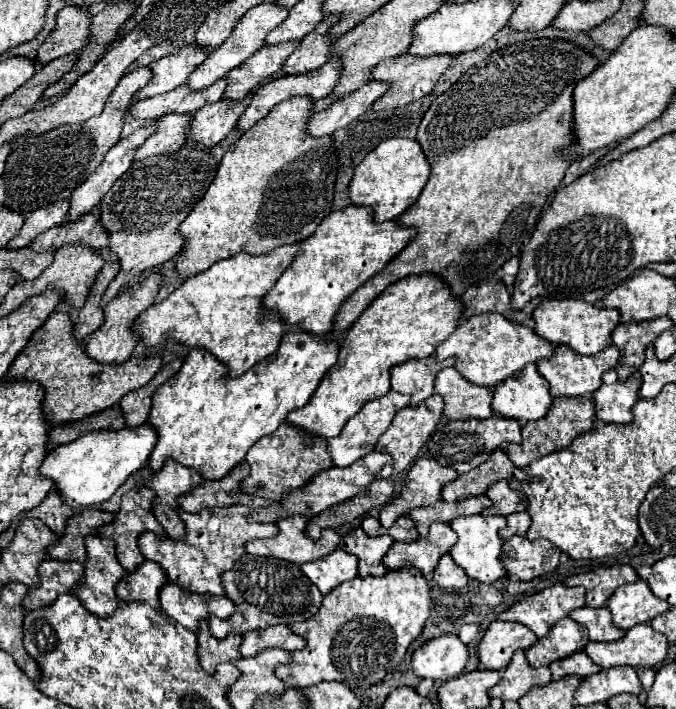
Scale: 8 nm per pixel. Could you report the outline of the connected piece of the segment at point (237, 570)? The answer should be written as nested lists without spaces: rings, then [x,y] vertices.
[[[244,554],[244,558],[240,558],[230,572],[224,572],[222,584],[226,596],[236,604],[238,610],[230,616],[230,620],[210,618],[210,632],[220,640],[230,634],[264,630],[276,624],[290,626],[294,622],[304,622],[320,610],[324,598],[320,590],[304,576],[300,566],[278,558],[262,558],[252,554]]]

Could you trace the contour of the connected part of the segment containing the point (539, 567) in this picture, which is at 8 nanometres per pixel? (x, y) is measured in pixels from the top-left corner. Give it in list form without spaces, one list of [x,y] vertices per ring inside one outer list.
[[[512,536],[504,540],[504,568],[508,574],[520,578],[522,582],[534,580],[558,568],[560,564],[560,548],[548,544],[548,540],[528,540],[522,536]]]

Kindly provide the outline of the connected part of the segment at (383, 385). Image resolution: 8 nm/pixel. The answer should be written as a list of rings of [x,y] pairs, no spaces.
[[[418,274],[402,278],[390,284],[368,308],[360,314],[360,318],[346,332],[344,342],[340,344],[338,364],[322,378],[310,402],[288,414],[286,422],[294,428],[300,428],[312,438],[334,438],[344,428],[346,420],[352,418],[366,402],[384,396],[390,390],[390,368],[402,364],[412,358],[426,358],[434,354],[436,346],[446,340],[458,326],[458,318],[462,314],[462,304],[458,298],[450,296],[450,290],[442,286],[442,282],[434,274]]]

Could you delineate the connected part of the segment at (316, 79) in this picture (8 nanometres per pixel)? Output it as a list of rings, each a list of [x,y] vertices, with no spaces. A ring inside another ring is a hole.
[[[330,60],[330,62],[326,62],[324,66],[316,68],[314,72],[296,74],[296,76],[280,76],[280,78],[268,80],[266,84],[262,84],[262,86],[252,94],[252,100],[250,100],[248,108],[242,112],[242,116],[240,116],[240,120],[238,120],[238,124],[236,124],[236,130],[240,130],[240,132],[250,130],[258,120],[262,120],[262,118],[270,112],[270,108],[274,108],[276,104],[280,104],[280,102],[284,102],[284,100],[288,100],[288,98],[304,96],[304,98],[310,98],[310,100],[318,100],[318,98],[328,96],[328,94],[332,92],[332,88],[334,88],[338,76],[340,76],[340,62]]]

